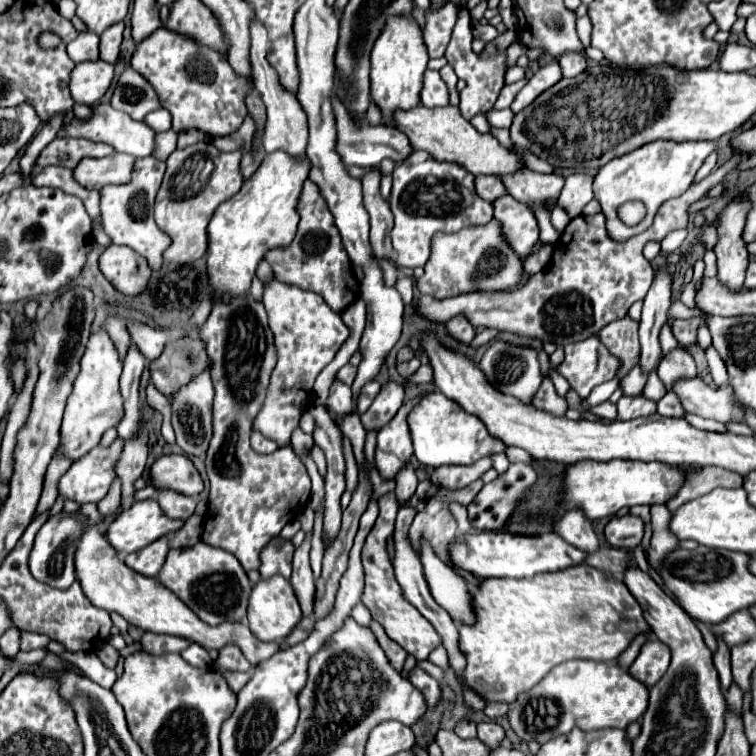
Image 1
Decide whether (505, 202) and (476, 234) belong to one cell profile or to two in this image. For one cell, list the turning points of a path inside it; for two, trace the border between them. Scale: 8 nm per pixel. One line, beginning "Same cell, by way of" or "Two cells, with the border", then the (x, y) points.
Two cells, with the border (493, 220), (500, 221), (508, 243), (521, 256)

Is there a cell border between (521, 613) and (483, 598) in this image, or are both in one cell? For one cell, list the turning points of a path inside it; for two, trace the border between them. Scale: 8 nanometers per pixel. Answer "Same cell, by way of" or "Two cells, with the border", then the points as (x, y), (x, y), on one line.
Same cell, by way of (509, 596)

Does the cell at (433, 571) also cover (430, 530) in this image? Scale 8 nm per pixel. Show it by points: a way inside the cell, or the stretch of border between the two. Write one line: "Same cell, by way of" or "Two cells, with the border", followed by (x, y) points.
Two cells, with the border (419, 556), (421, 556), (423, 542), (427, 542), (434, 550), (434, 553), (443, 562), (446, 562), (448, 567), (454, 569)

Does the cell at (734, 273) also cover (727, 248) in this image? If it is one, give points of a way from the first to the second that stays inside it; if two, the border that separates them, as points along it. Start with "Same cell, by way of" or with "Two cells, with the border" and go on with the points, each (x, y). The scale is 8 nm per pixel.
Same cell, by way of (726, 260)

